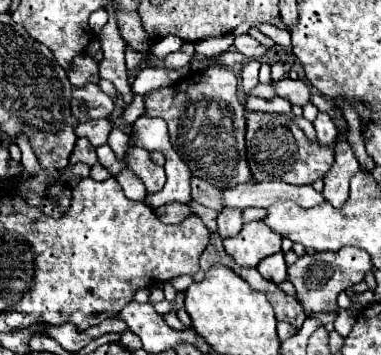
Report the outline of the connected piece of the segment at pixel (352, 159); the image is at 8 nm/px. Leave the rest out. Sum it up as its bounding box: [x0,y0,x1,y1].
[322,138,360,206]

